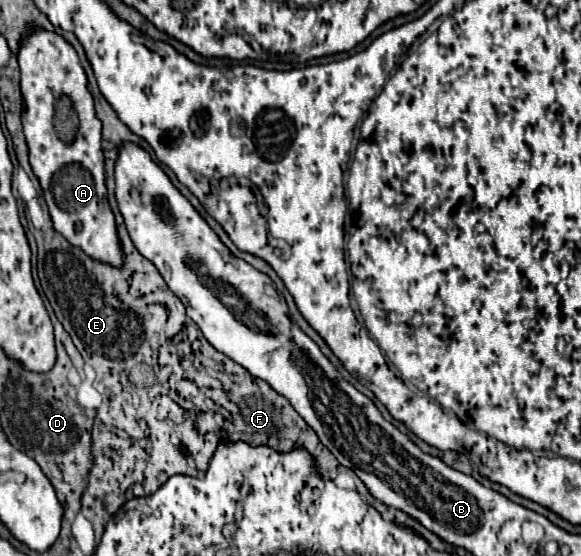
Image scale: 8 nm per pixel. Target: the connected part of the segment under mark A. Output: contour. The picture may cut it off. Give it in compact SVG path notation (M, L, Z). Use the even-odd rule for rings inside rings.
M33 28L19 40L17 62L21 68L20 89L24 109L21 122L29 151L29 163L43 188L55 230L61 232L71 244L83 248L91 258L121 266L123 256L115 218L107 204L101 122L95 116L93 96L87 88L87 76L75 48L61 34ZM61 94L71 96L79 116L79 134L73 138L73 142L63 142L53 128L55 100Z

